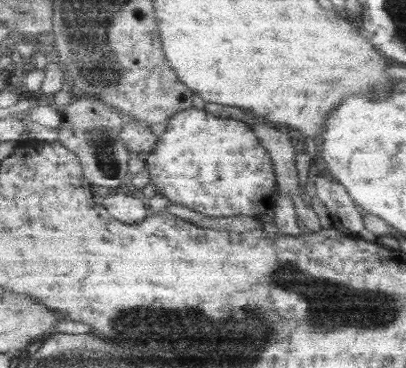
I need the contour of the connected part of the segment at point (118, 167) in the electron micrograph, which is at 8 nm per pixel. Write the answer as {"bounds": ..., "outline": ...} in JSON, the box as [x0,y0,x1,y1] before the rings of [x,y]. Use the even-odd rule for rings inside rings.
{"bounds":[51,94,134,187],"outline":[[[80,94],[71,106],[51,105],[64,117],[63,127],[59,129],[60,142],[79,155],[84,165],[84,173],[93,186],[121,187],[123,183],[129,182],[129,160],[134,155],[121,140],[125,128],[121,111],[97,98]]]}

